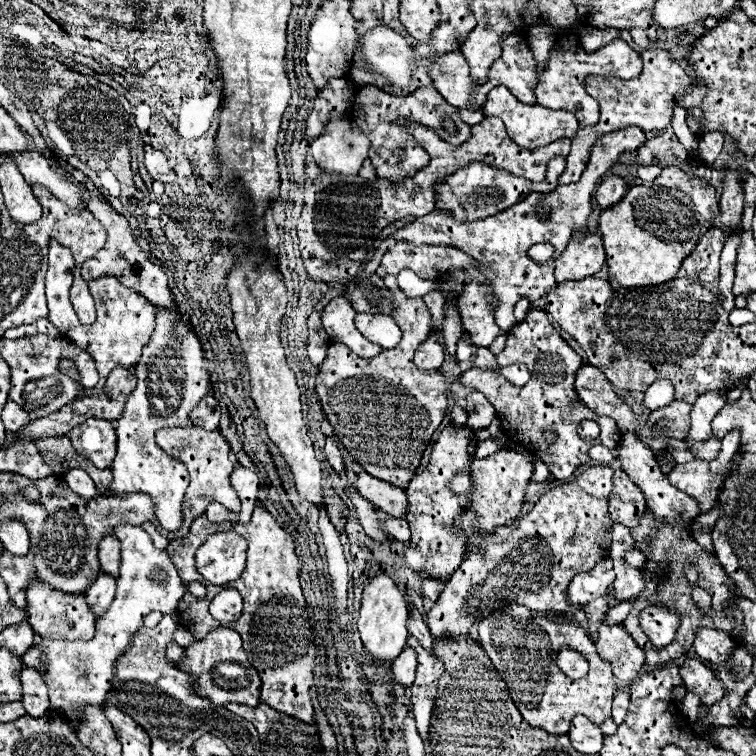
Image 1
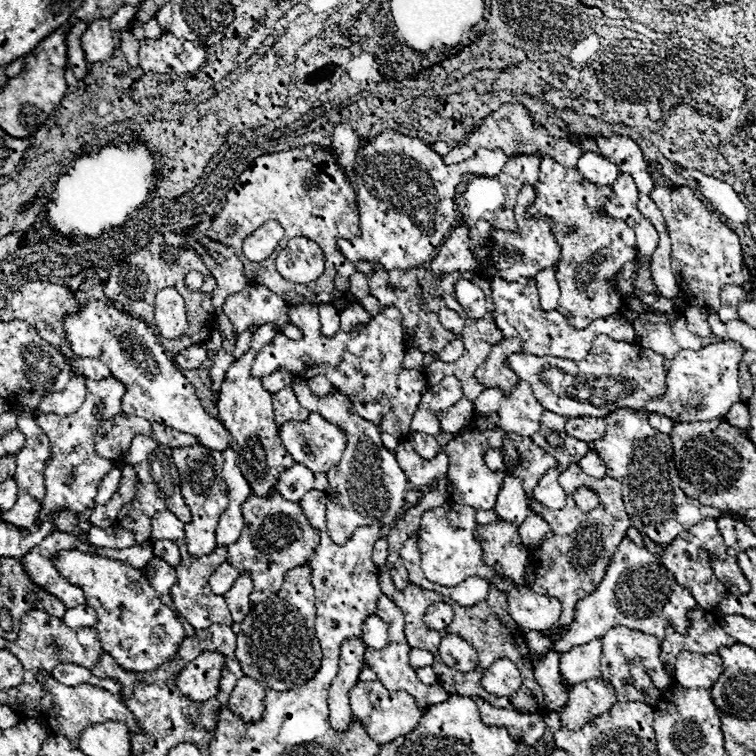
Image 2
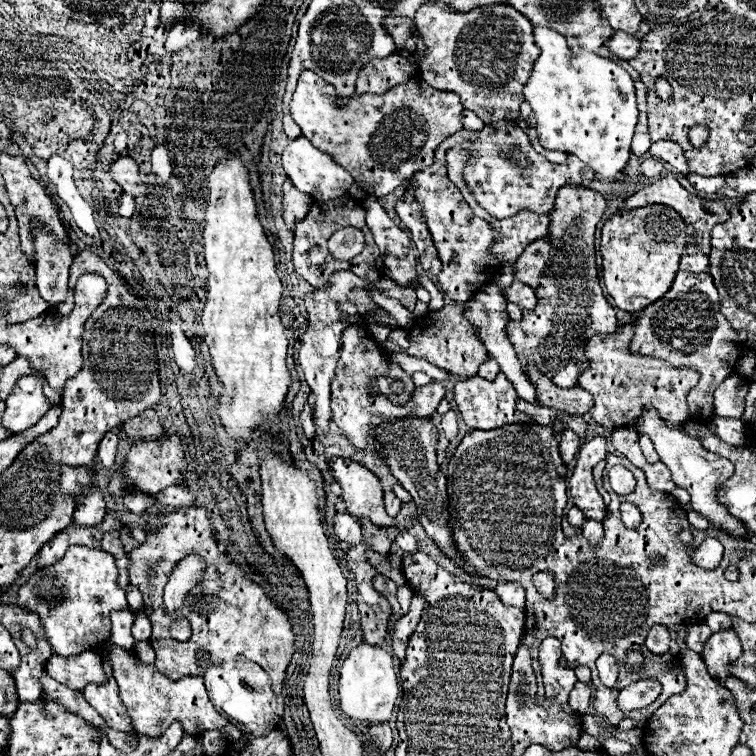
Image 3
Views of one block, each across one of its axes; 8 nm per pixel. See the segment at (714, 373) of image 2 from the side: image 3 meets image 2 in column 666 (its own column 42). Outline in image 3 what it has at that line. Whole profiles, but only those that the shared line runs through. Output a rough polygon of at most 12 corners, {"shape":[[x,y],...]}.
{"shape":[[22,376],[6,398],[2,426],[14,434],[48,410],[44,376]]}

